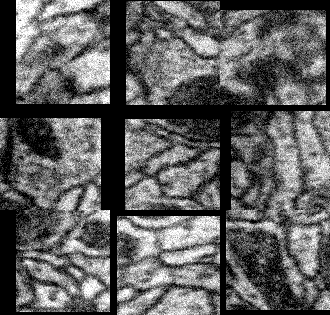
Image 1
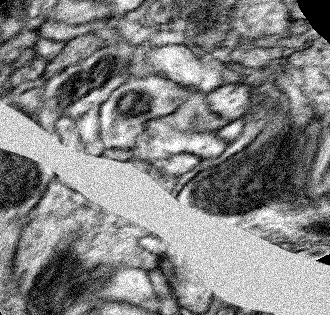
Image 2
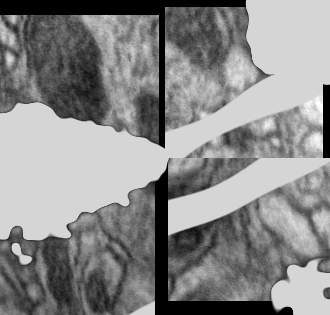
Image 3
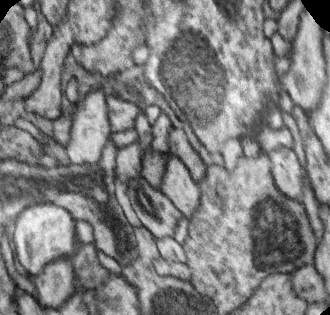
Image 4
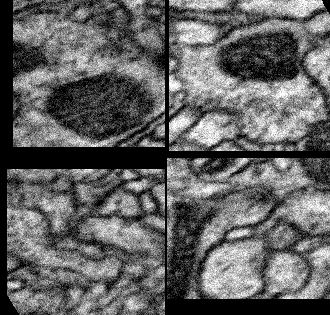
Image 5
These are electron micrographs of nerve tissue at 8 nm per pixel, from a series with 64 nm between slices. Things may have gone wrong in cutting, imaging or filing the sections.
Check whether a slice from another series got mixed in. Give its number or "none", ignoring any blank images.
none

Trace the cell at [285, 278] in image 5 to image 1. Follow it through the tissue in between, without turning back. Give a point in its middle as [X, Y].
[124, 312]

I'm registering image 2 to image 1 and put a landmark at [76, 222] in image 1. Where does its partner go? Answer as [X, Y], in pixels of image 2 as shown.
[53, 115]

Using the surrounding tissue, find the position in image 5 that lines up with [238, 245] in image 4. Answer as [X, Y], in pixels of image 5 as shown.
[261, 91]

